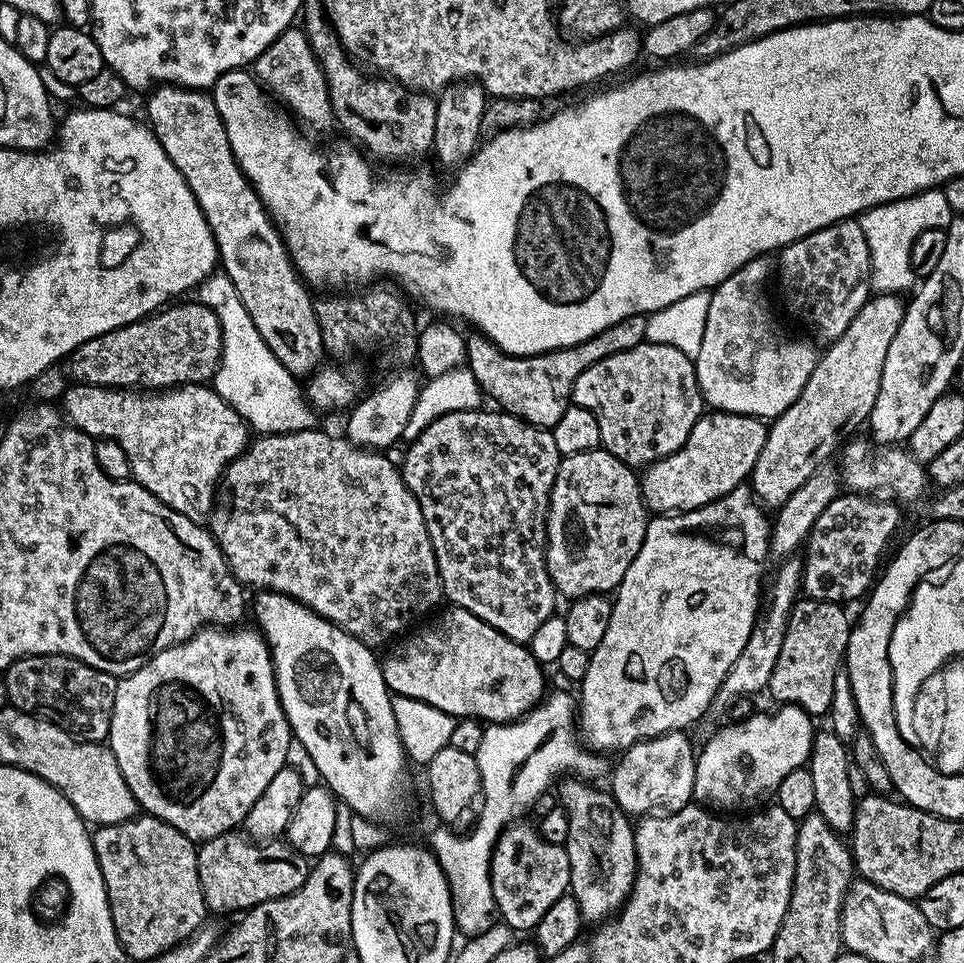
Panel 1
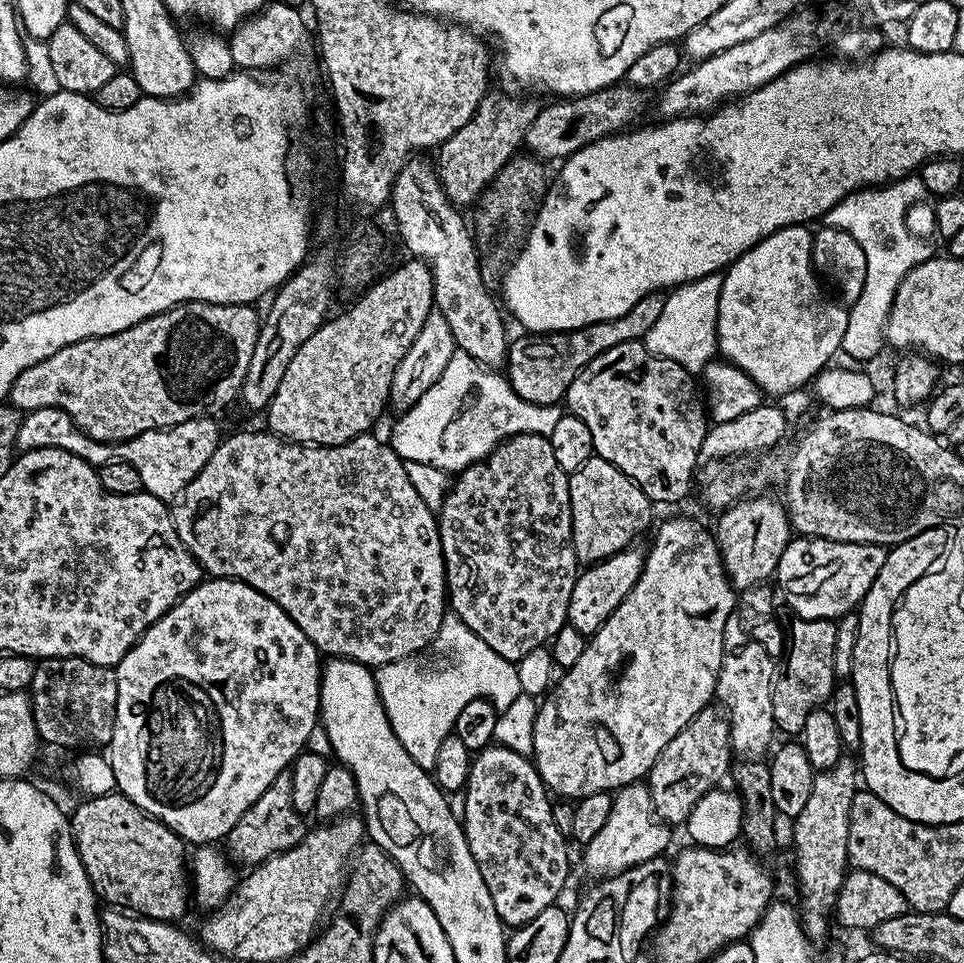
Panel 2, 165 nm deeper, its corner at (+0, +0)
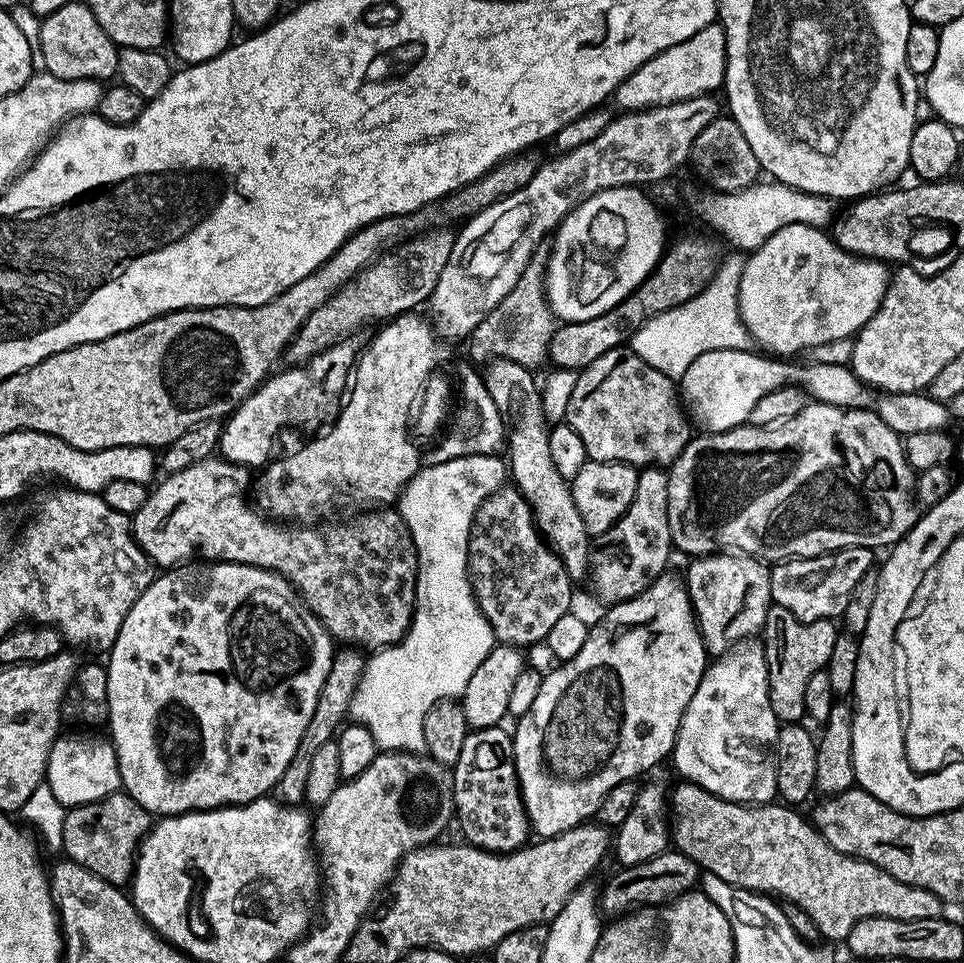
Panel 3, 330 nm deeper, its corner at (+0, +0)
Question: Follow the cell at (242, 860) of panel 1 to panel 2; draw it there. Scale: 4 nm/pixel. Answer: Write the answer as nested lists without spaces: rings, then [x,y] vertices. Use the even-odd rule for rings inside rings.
[[[285,770],[270,782],[270,786],[262,793],[262,798],[238,818],[238,822],[230,830],[226,838],[226,856],[233,865],[248,864],[255,866],[277,856],[279,852],[290,850],[302,842],[306,833],[305,817],[292,802],[292,773]]]

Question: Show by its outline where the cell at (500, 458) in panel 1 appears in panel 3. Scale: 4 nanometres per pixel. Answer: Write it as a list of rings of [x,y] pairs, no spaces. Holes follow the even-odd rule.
[[[516,486],[499,488],[480,503],[476,523],[468,541],[468,574],[472,578],[472,590],[481,614],[488,619],[492,632],[501,645],[527,650],[531,644],[547,641],[554,622],[573,607],[573,577],[568,575],[563,560],[555,551],[544,545],[536,529],[532,505]]]

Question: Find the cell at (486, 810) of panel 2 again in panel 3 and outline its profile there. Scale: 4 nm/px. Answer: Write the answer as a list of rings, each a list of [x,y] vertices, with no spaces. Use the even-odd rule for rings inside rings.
[[[504,726],[495,728],[477,728],[469,731],[462,754],[458,754],[458,762],[451,769],[453,780],[453,802],[455,804],[455,819],[464,831],[463,839],[475,848],[487,852],[516,852],[525,847],[530,840],[530,825],[528,815],[524,809],[524,799],[520,793],[520,783],[516,777],[514,762],[514,746],[512,736]]]

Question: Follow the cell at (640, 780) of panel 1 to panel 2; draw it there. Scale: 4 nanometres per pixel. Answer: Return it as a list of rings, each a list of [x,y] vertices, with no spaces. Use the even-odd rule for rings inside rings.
[[[647,783],[625,784],[613,795],[606,826],[602,826],[602,830],[598,830],[598,834],[583,845],[584,868],[592,878],[603,878],[663,857],[672,840],[672,832],[669,825],[658,819]]]

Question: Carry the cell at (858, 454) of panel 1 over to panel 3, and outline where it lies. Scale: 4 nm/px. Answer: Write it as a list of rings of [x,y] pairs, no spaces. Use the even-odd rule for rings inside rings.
[[[809,402],[797,416],[788,420],[781,420],[779,424],[771,426],[757,426],[745,423],[738,428],[731,428],[725,432],[700,434],[697,438],[689,439],[677,460],[673,460],[667,469],[668,474],[668,512],[744,512],[742,518],[732,522],[726,532],[742,532],[746,528],[748,544],[746,554],[755,556],[765,562],[787,562],[797,558],[811,558],[824,556],[827,552],[840,552],[843,548],[871,548],[879,550],[883,544],[896,546],[907,537],[908,532],[920,519],[922,512],[918,507],[916,484],[918,472],[908,461],[905,441],[887,424],[879,411],[873,412],[867,407],[839,408],[833,404]]]

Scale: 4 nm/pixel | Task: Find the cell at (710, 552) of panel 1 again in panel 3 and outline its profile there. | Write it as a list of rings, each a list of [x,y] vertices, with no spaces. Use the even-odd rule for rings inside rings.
[[[665,574],[659,576],[650,586],[646,589],[646,591],[641,592],[640,595],[635,596],[634,598],[630,598],[629,600],[623,600],[620,604],[611,605],[607,609],[608,613],[605,614],[604,617],[601,618],[597,624],[593,623],[591,625],[588,637],[586,638],[586,646],[582,646],[582,650],[578,650],[578,654],[574,654],[574,658],[570,658],[569,660],[563,661],[559,666],[560,668],[556,668],[553,670],[549,676],[545,675],[540,682],[540,689],[538,690],[538,698],[534,698],[534,706],[530,706],[530,710],[522,717],[519,717],[515,721],[516,723],[516,732],[514,728],[514,735],[512,736],[512,745],[514,746],[514,762],[516,764],[516,777],[518,778],[518,782],[520,783],[520,793],[522,794],[522,798],[524,799],[524,809],[526,810],[526,814],[528,815],[528,822],[533,833],[537,832],[537,837],[547,838],[550,836],[557,836],[558,834],[562,834],[566,830],[570,830],[574,826],[578,826],[579,824],[583,824],[585,822],[591,821],[593,817],[595,817],[596,811],[598,810],[598,806],[602,802],[602,798],[606,798],[606,794],[610,794],[610,790],[614,790],[614,786],[618,786],[622,782],[626,782],[627,780],[636,780],[639,777],[639,772],[648,772],[651,770],[655,764],[660,764],[669,759],[672,755],[672,748],[676,745],[676,731],[680,729],[680,723],[682,722],[682,718],[684,717],[684,711],[688,706],[690,706],[690,700],[694,698],[694,690],[698,690],[698,682],[702,682],[702,678],[704,677],[704,671],[708,669],[710,663],[710,653],[708,651],[707,646],[704,644],[704,637],[700,633],[700,626],[696,623],[696,614],[692,611],[692,599],[688,596],[688,586],[687,583],[683,579],[680,580],[676,576],[671,576],[671,574]]]

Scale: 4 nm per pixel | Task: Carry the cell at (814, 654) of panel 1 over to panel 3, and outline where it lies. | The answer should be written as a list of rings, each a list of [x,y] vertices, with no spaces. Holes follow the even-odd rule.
[[[773,604],[766,614],[766,622],[762,633],[764,645],[764,657],[768,663],[768,677],[770,678],[770,706],[774,706],[776,719],[784,724],[794,724],[803,721],[806,716],[806,686],[814,674],[825,671],[828,659],[834,650],[834,642],[838,635],[832,620],[815,620],[814,622],[802,622],[786,606]]]

